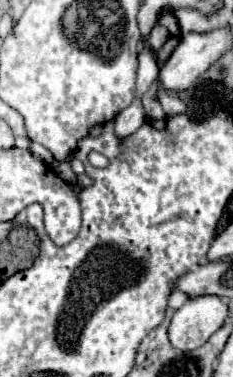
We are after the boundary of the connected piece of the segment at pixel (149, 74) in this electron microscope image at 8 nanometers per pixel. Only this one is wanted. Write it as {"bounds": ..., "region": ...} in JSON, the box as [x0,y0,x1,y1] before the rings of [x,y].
{"bounds":[137,45,159,97],"region":[[[143,45],[139,51],[139,71],[137,71],[137,97],[141,97],[147,87],[151,87],[151,83],[157,79],[159,67],[157,67],[157,59],[153,57],[153,51]]]}

